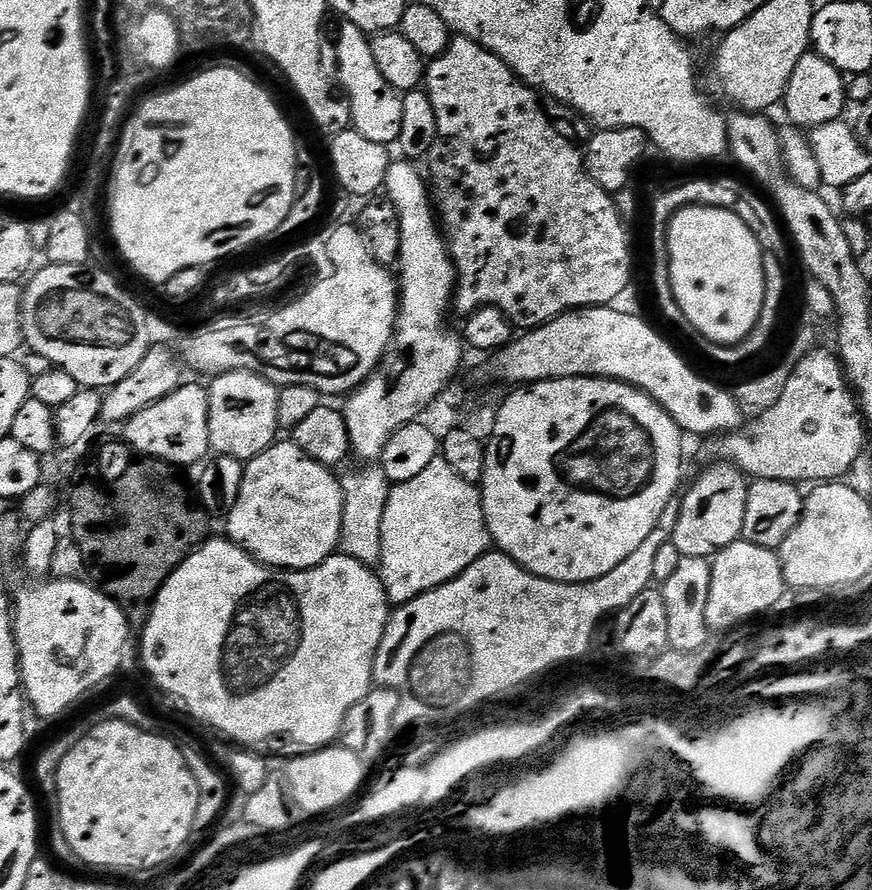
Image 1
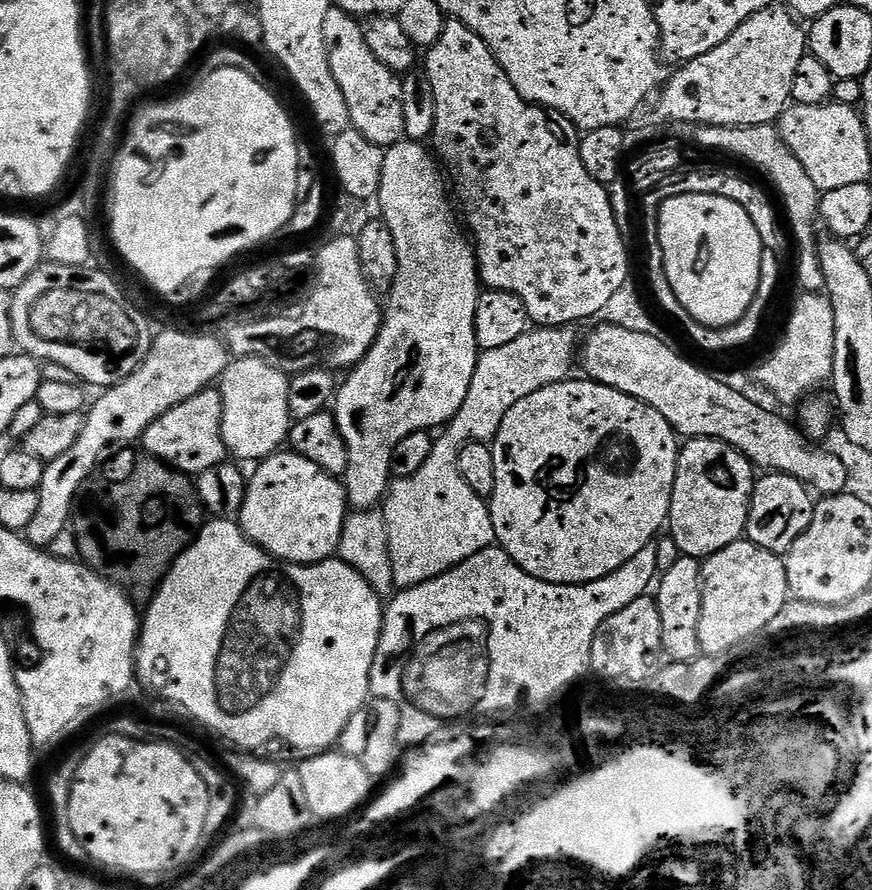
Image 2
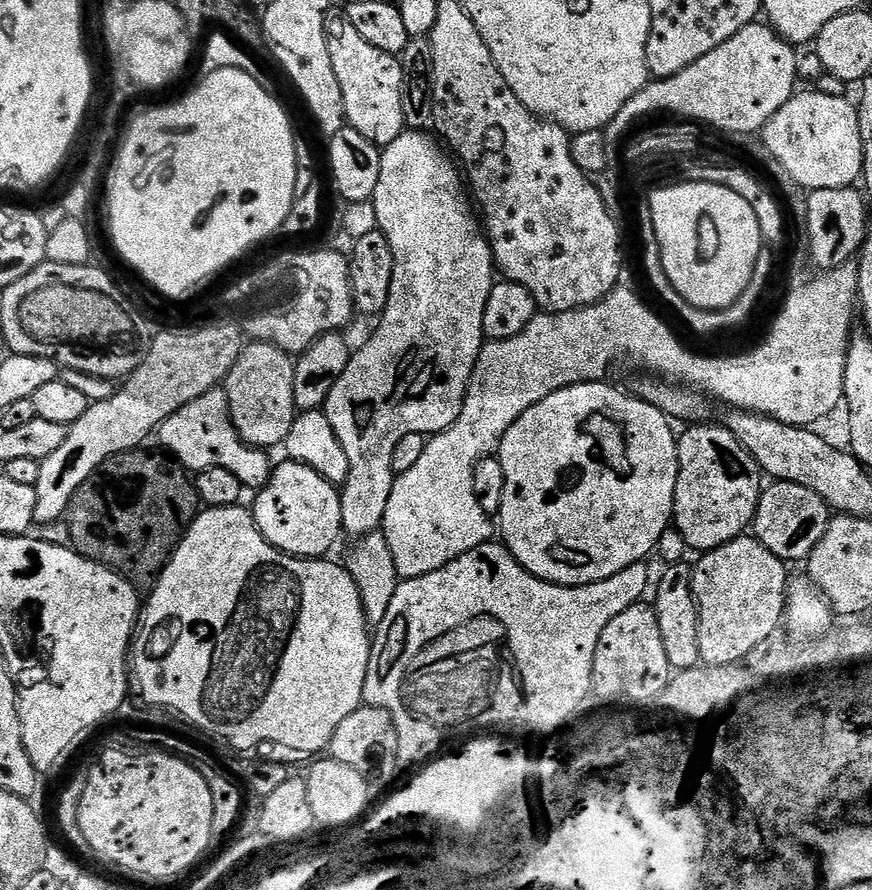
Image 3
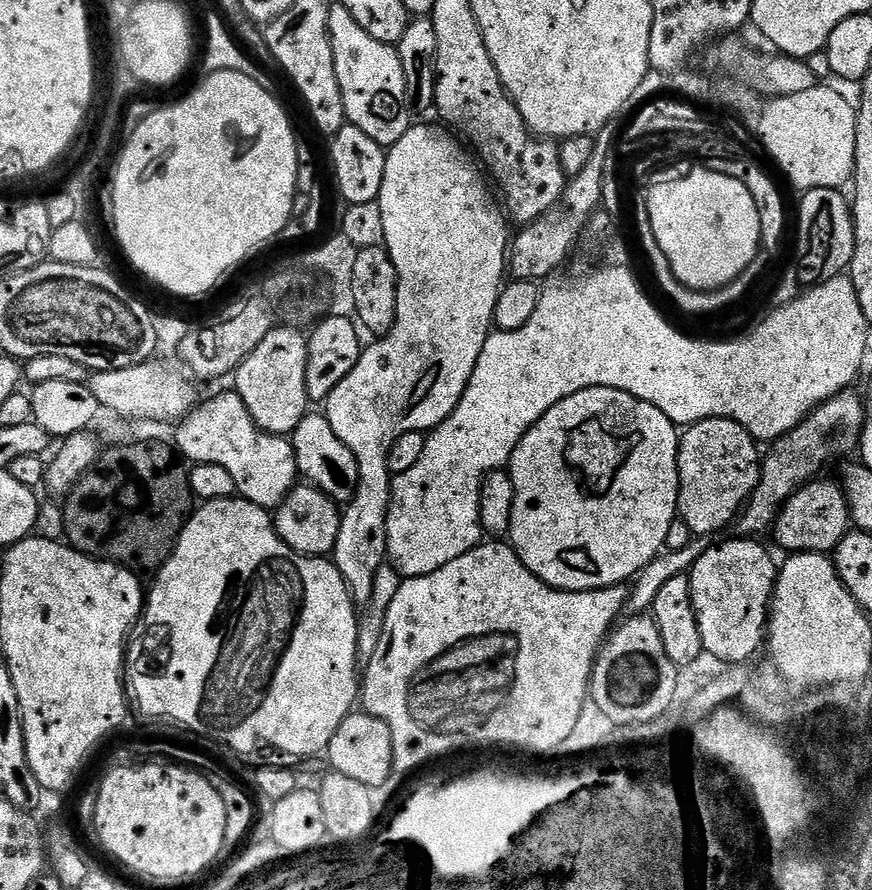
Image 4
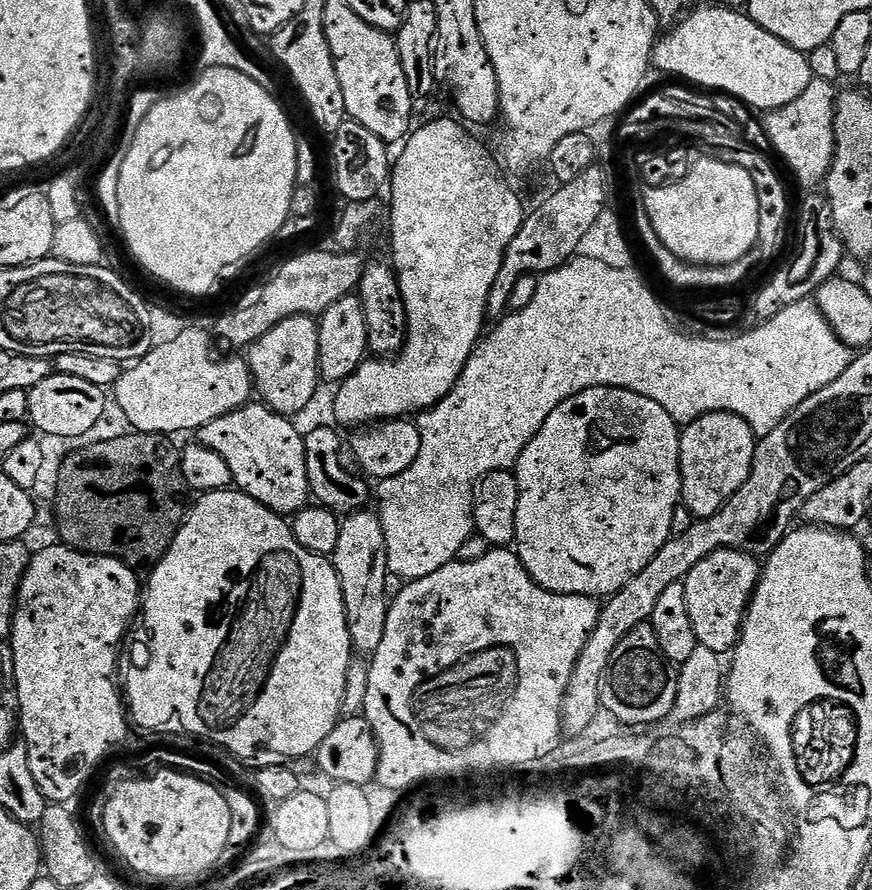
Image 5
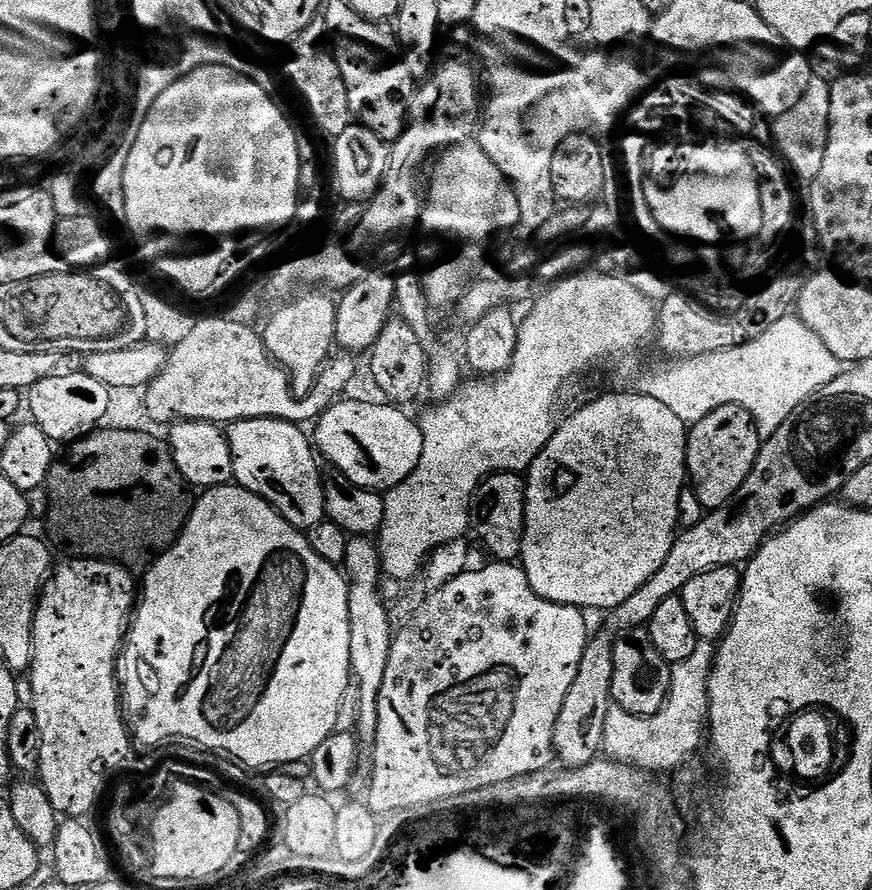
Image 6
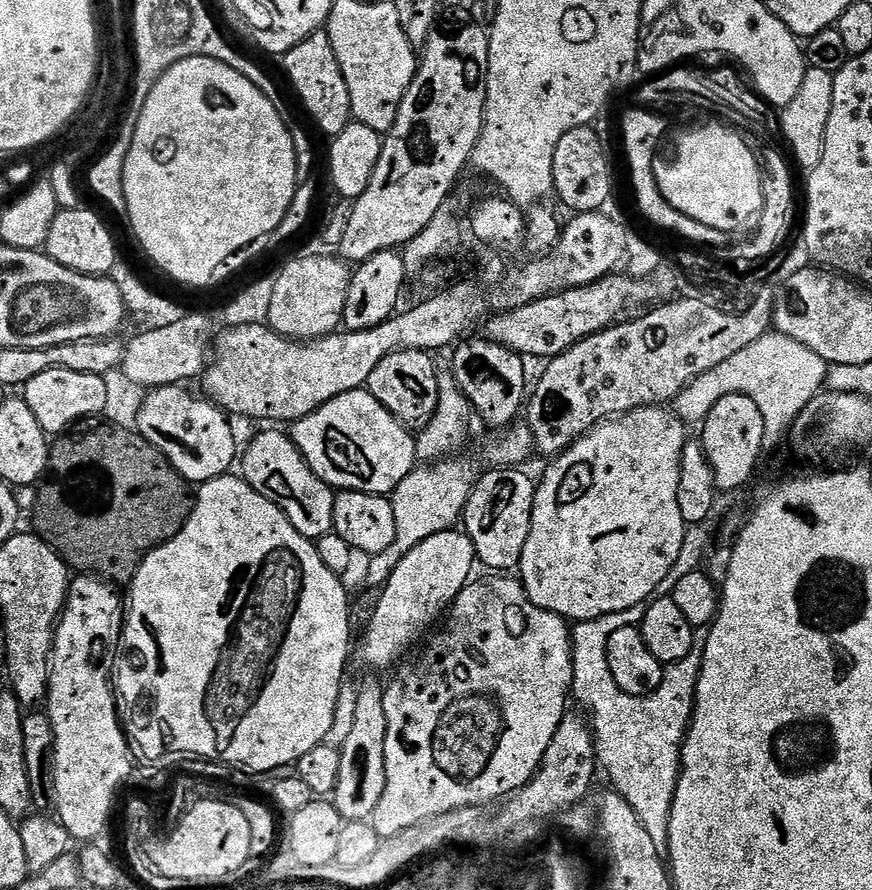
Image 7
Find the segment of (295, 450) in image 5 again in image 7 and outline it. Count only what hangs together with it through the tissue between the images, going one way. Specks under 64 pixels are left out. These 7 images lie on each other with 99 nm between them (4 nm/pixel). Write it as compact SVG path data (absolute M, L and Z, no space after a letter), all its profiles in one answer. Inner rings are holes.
M260 432L248 444L248 449L243 449L242 464L244 460L243 479L249 486L258 490L262 498L274 502L286 518L290 518L290 526L298 530L307 540L321 540L327 532L333 531L334 502L336 492L302 458L298 446L293 442L291 435L284 432Z

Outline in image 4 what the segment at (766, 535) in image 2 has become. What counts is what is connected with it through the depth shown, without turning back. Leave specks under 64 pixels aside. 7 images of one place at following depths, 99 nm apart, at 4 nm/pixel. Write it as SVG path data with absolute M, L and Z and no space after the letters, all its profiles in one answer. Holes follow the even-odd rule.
M817 478L811 484L797 488L792 497L782 506L774 525L776 540L785 548L785 553L823 552L831 553L850 531L848 495L839 483Z

